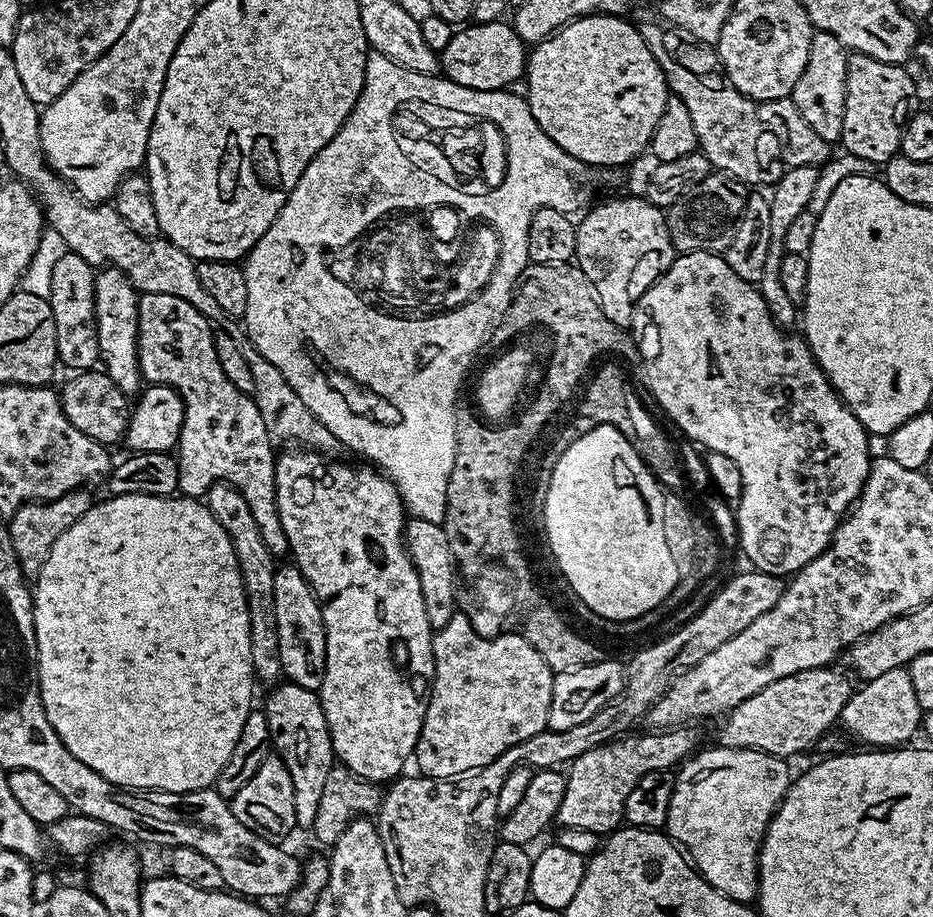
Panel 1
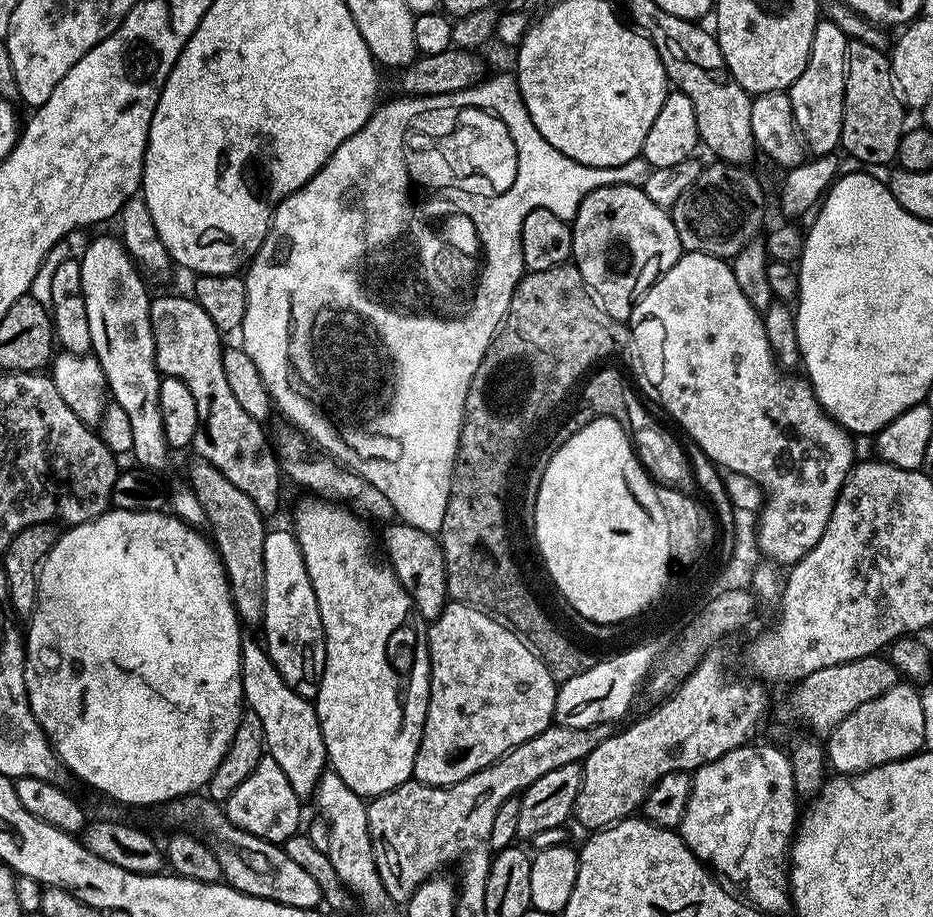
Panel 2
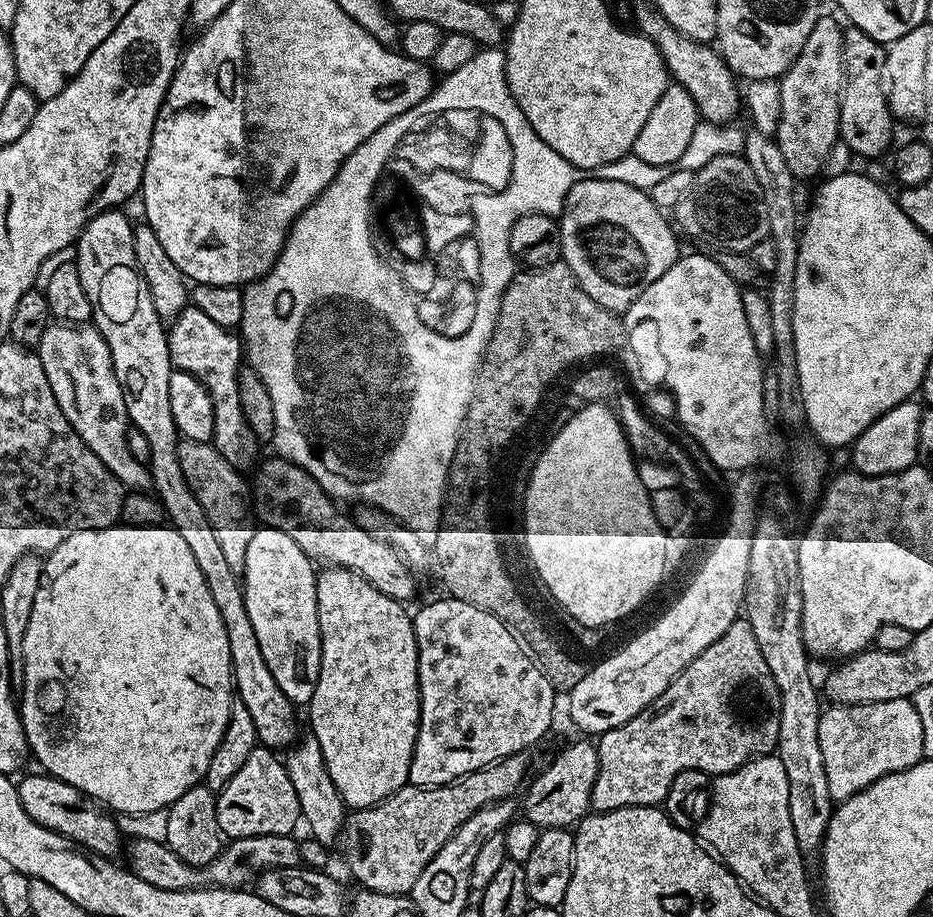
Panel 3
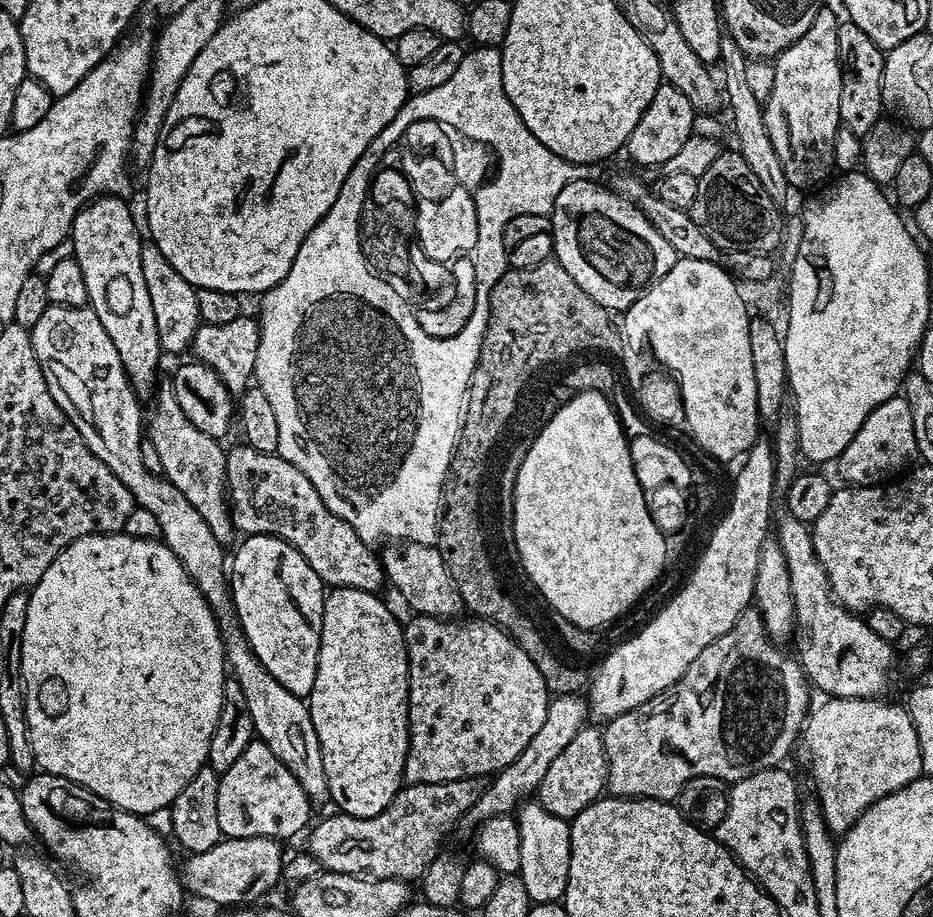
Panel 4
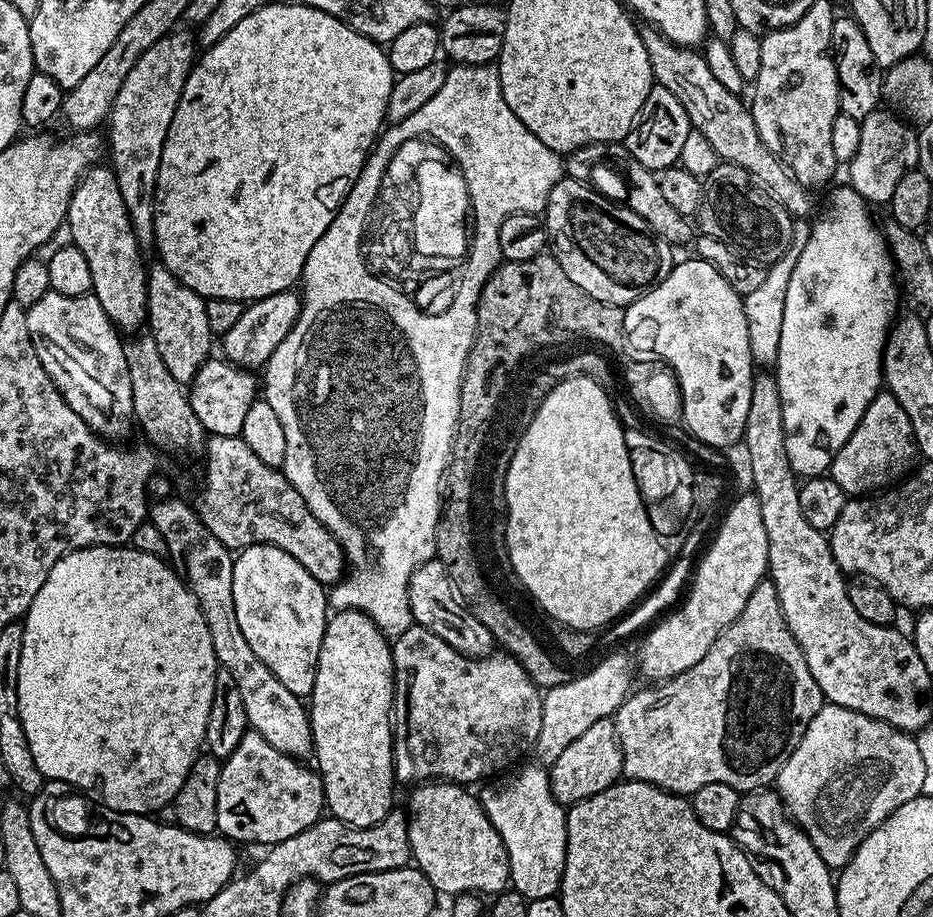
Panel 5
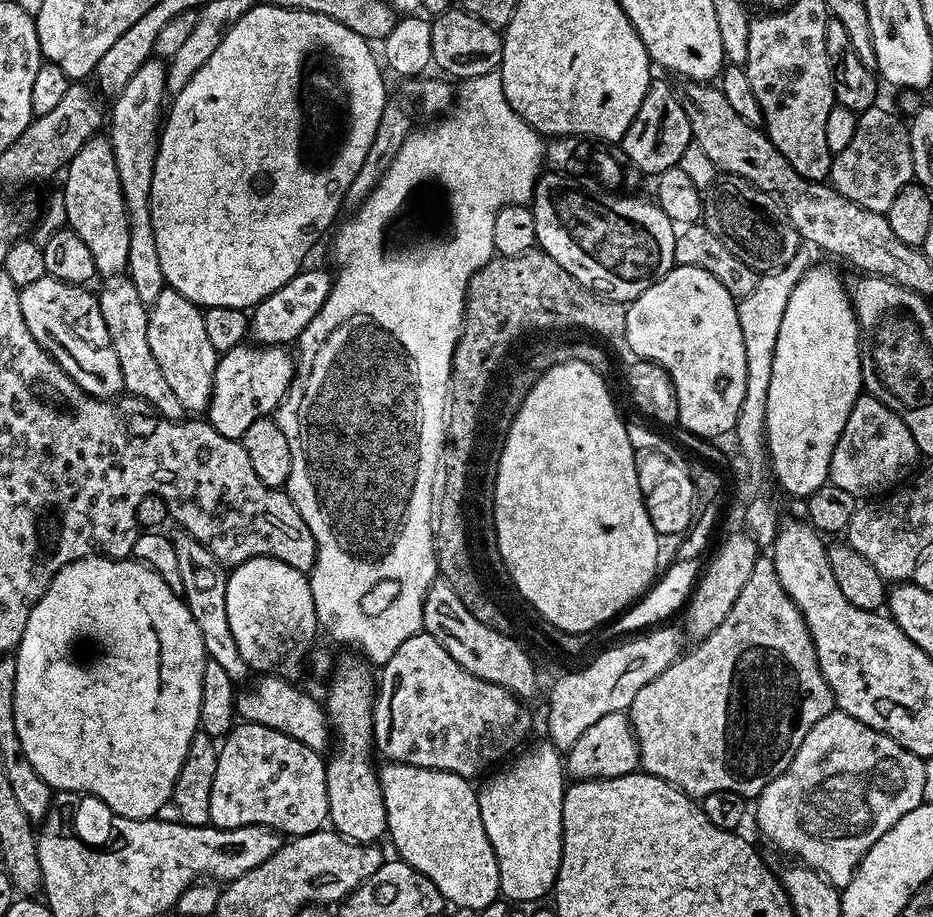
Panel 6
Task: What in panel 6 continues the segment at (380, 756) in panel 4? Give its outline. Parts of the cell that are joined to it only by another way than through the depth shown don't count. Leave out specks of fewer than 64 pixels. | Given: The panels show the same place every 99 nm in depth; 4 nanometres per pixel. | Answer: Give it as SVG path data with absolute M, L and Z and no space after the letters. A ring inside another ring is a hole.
M363 659L344 660L335 665L330 677L326 711L329 725L334 729L334 744L340 749L326 760L326 794L328 820L331 827L345 840L354 844L376 844L379 836L387 833L386 806L382 798L380 773L372 765L374 741L372 738L372 706L374 703L374 676Z

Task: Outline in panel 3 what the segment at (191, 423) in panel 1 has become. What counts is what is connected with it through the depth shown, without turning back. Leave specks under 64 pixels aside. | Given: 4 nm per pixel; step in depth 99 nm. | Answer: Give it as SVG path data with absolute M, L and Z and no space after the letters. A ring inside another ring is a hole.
M191 306L176 315L167 334L173 369L194 374L194 378L198 378L198 382L202 382L210 394L214 404L212 443L215 448L235 468L247 470L253 463L254 466L262 444L256 439L254 430L250 430L242 412L242 402L238 402L238 374L242 367L241 337L229 329L217 326L212 319L206 318L206 314L202 314L202 310Z

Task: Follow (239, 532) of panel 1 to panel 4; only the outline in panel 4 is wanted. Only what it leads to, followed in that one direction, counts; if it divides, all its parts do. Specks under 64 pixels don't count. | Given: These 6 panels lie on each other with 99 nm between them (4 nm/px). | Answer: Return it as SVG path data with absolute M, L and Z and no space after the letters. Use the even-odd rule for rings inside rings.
M171 383L157 387L154 392L156 401L152 404L152 413L146 416L146 436L154 442L162 462L163 477L186 497L186 502L202 514L202 522L210 526L210 534L218 538L218 542L225 546L233 543L234 529L232 527L232 510L228 498L228 453L225 445L217 437L202 434L198 426L186 418L178 406L178 398L174 398Z

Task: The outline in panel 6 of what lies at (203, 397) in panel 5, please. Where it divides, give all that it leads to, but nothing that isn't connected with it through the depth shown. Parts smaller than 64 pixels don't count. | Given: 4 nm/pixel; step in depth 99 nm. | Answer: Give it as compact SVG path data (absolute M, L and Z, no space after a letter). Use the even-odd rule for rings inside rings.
M245 342L234 350L219 353L214 370L212 397L206 413L207 423L218 434L231 440L243 441L253 422L271 417L288 395L288 388L296 374L293 353L284 346L261 346Z

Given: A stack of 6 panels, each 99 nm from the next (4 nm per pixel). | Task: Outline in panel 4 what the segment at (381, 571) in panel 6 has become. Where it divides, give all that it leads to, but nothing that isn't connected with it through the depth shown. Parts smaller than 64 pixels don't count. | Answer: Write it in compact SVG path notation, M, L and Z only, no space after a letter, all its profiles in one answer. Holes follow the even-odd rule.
M489 51L487 56L488 72L461 70L457 72L455 80L442 82L442 86L434 86L434 90L409 95L408 100L402 106L402 110L398 110L398 114L390 122L390 126L386 126L386 130L382 130L382 134L378 134L378 138L374 138L374 142L370 142L370 146L366 146L362 158L358 158L358 162L354 162L354 170L350 170L350 174L346 174L346 182L339 184L338 198L334 198L334 206L330 206L330 210L326 210L326 214L320 219L318 226L314 226L314 230L310 230L310 234L306 234L302 246L298 246L298 258L294 258L294 266L290 266L290 274L286 274L286 278L282 278L282 282L278 282L278 286L274 286L270 291L263 293L261 299L264 301L260 304L260 316L258 315L260 345L258 346L254 380L262 390L262 394L266 394L266 398L270 401L270 407L273 408L278 421L278 455L286 462L298 466L298 470L302 470L302 474L306 474L306 478L310 478L310 482L314 482L314 490L318 490L322 502L326 502L326 506L330 511L338 514L338 518L342 518L342 522L349 524L358 534L358 538L362 538L362 542L366 542L370 546L380 546L385 542L403 542L405 540L418 542L419 544L435 545L437 543L442 497L445 493L444 480L446 473L444 472L444 464L446 457L455 451L456 440L460 436L462 417L468 398L468 387L472 381L472 371L478 362L478 354L482 346L482 338L486 334L488 315L490 314L488 305L483 304L478 310L476 324L469 325L469 329L457 339L446 338L445 341L441 338L433 339L430 334L421 331L421 328L418 327L418 318L414 318L405 308L404 303L397 299L397 291L392 290L390 286L380 284L378 278L370 274L370 270L365 269L364 264L361 263L361 251L357 245L357 211L361 209L361 201L364 201L366 182L370 182L377 175L372 169L372 164L376 164L376 156L380 156L380 152L384 152L384 148L388 148L388 144L392 144L392 140L396 140L396 136L400 136L404 124L416 120L419 116L428 115L440 116L443 119L449 119L450 122L464 122L466 131L469 132L473 142L480 146L489 144L487 147L497 156L497 166L493 181L484 184L482 218L480 219L482 222L482 250L481 257L478 260L478 274L484 276L483 287L488 290L495 286L496 280L502 278L502 274L506 271L506 257L504 243L502 242L504 224L510 222L510 218L518 214L548 216L558 198L558 194L562 194L562 186L566 186L571 180L590 180L594 176L591 167L577 166L571 164L569 160L563 160L561 156L554 154L546 146L542 146L542 142L538 142L538 138L534 138L534 134L530 134L526 122L522 122L518 110L514 110L510 98L504 96L502 58L499 51Z

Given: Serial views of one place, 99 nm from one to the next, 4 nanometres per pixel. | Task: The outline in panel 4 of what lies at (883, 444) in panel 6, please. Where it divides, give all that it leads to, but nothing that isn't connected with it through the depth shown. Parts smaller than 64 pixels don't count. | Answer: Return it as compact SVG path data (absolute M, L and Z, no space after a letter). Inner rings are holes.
M897 394L882 402L882 406L870 410L858 434L850 438L850 446L842 450L842 454L838 457L840 476L844 479L841 481L852 486L882 484L899 477L913 463L911 460L915 461L917 456L914 414L910 414L910 402L907 398L903 394Z

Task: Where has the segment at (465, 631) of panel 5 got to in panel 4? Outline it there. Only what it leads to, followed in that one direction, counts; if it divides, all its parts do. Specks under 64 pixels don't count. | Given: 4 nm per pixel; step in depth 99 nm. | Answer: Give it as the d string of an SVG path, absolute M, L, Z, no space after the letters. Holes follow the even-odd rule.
M409 540L388 542L382 548L382 563L387 583L396 587L397 594L413 608L411 611L415 615L451 621L465 611L462 598L446 570L446 562L439 547Z

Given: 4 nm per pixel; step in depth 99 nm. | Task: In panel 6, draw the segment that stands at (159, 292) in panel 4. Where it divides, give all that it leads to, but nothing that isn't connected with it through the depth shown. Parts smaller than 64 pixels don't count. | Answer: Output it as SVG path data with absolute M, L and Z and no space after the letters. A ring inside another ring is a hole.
M165 286L162 294L158 294L158 302L149 307L146 339L150 341L150 351L166 382L174 389L178 402L182 402L185 413L207 413L218 354L214 346L210 346L200 305L190 302L190 298L182 298L178 290Z

